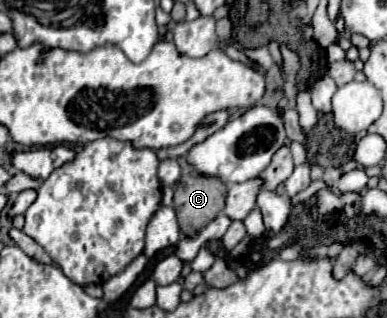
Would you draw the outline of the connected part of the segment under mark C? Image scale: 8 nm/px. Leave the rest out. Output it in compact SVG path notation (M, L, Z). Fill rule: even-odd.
M188 174L176 182L174 210L180 230L188 236L198 232L204 224L222 212L228 188L220 178L206 174Z

